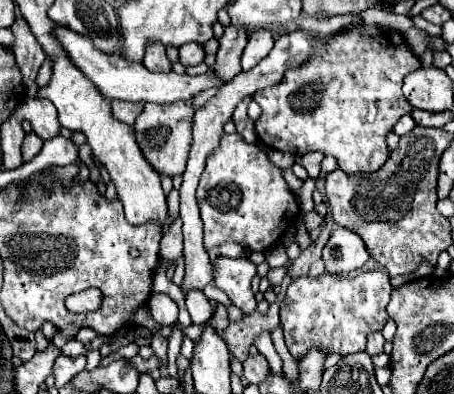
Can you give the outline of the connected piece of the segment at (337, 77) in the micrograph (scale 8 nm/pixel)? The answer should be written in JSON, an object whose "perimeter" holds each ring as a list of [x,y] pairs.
{"perimeter":[[[359,21],[351,29],[335,35],[333,41],[325,41],[325,45],[315,45],[313,57],[309,57],[299,67],[287,69],[281,83],[261,89],[253,95],[253,99],[263,109],[261,117],[255,123],[257,135],[265,145],[277,151],[287,151],[295,155],[321,151],[325,155],[333,155],[347,175],[375,173],[389,157],[385,143],[387,133],[403,115],[409,115],[413,111],[409,101],[403,97],[401,87],[403,77],[419,67],[421,61],[411,51],[403,33],[379,25],[365,25],[363,21]]]}

